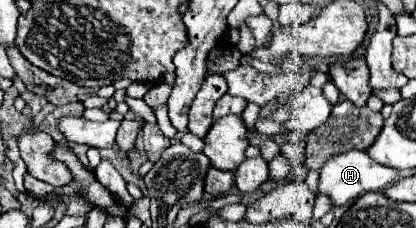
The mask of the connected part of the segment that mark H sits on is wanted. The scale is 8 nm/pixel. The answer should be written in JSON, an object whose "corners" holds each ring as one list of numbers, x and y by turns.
{"corners":[[347,151,343,155,329,159,329,163,323,165,321,177,319,177,319,193,327,193,333,199,333,205,343,205,349,199,361,197,369,191,381,191,381,189,389,187,397,177,399,177,399,169,379,165,375,159,371,159,369,153]]}

